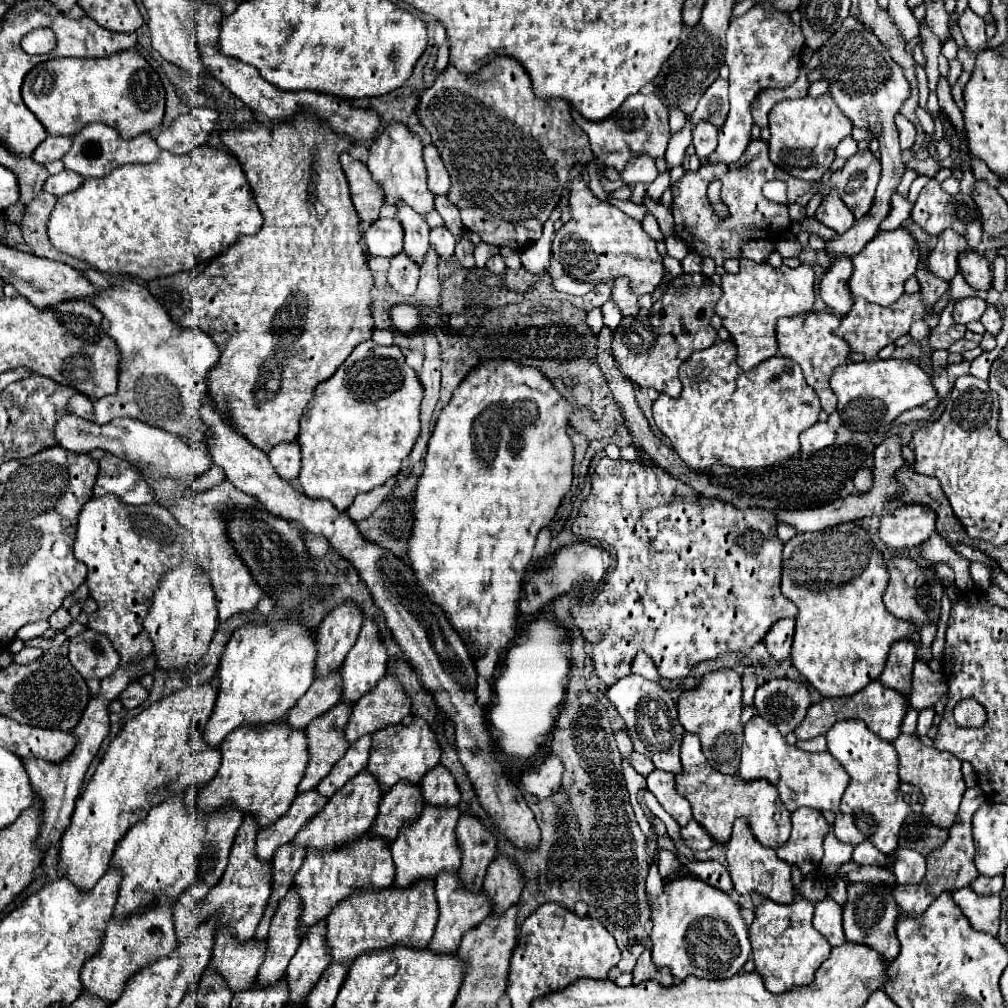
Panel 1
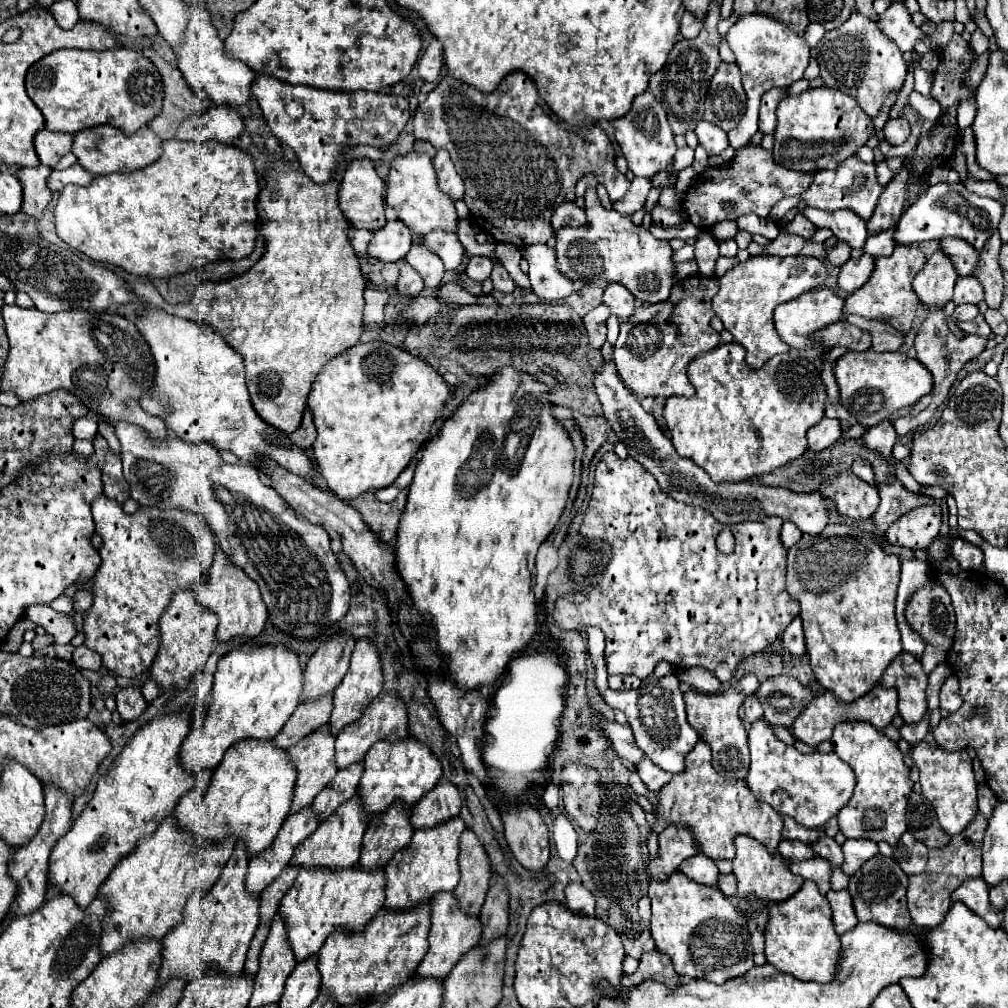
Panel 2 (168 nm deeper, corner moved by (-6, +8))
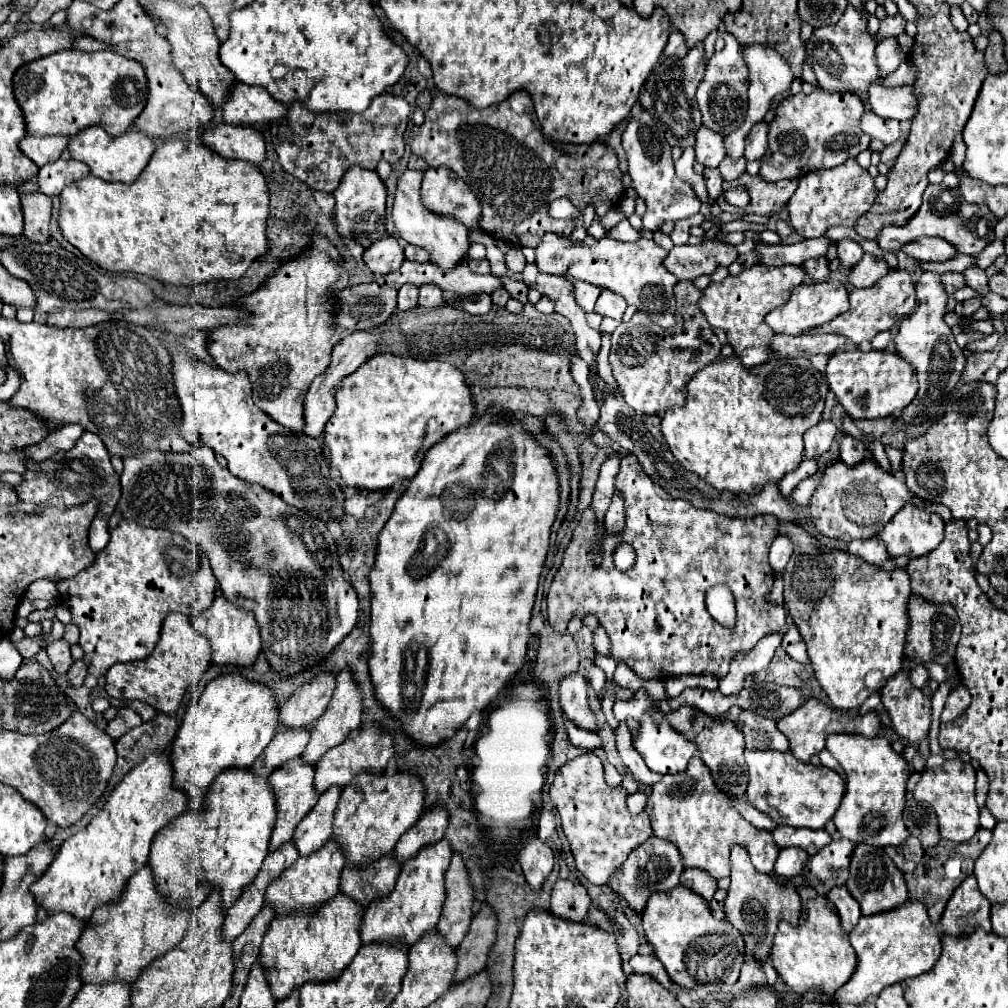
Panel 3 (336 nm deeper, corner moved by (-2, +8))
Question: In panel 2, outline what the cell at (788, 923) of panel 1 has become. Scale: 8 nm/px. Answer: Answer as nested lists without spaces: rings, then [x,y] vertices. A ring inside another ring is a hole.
[[[804,881],[798,893],[780,903],[768,903],[768,923],[764,929],[766,961],[780,973],[788,973],[800,981],[828,983],[836,973],[840,937],[832,925],[828,899],[818,893],[814,881]]]

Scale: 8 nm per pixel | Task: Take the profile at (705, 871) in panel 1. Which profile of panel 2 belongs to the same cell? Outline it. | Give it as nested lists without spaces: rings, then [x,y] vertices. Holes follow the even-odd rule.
[[[720,873],[718,875],[718,889],[726,897],[732,897],[736,893],[736,877],[734,877],[734,873]]]

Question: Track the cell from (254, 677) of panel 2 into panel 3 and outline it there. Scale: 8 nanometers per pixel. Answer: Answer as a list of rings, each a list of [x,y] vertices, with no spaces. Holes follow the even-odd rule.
[[[220,675],[210,681],[196,703],[189,704],[183,716],[178,735],[172,743],[170,763],[174,771],[174,785],[188,797],[188,809],[204,811],[204,795],[212,781],[226,769],[250,769],[256,757],[266,749],[276,733],[276,701],[266,685],[250,683],[242,675]]]

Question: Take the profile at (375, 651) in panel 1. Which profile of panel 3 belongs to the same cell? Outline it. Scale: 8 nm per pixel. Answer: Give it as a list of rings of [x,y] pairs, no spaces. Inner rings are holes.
[[[342,671],[336,675],[336,689],[334,689],[334,695],[330,699],[330,705],[328,705],[324,717],[320,717],[320,721],[316,721],[316,725],[312,725],[312,729],[310,729],[310,741],[302,753],[302,761],[314,767],[328,749],[340,745],[352,731],[356,731],[360,727],[360,717],[362,717],[360,689],[354,683],[352,675],[348,671]]]

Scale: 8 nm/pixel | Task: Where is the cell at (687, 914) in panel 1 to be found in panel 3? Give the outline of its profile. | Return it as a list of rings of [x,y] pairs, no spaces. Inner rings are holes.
[[[680,885],[668,893],[656,893],[642,913],[642,927],[672,983],[694,989],[698,985],[734,985],[738,981],[744,963],[744,939],[738,929],[716,919],[696,893],[688,893]]]

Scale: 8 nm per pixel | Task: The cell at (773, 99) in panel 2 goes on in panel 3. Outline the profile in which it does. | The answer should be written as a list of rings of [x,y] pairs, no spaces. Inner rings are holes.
[[[756,123],[750,133],[746,135],[746,149],[744,149],[744,157],[746,161],[754,161],[760,159],[762,153],[766,151],[766,135],[768,135],[768,123]]]

